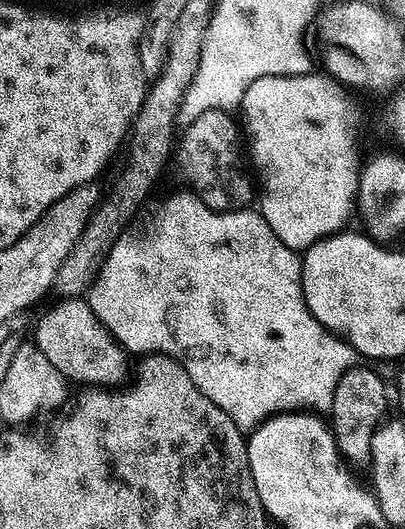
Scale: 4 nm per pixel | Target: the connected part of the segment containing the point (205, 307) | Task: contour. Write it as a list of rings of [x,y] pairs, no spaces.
[[[199,193],[172,194],[160,206],[160,215],[152,226],[152,231],[145,238],[128,238],[122,236],[110,248],[110,252],[104,258],[100,266],[98,276],[92,281],[92,287],[88,289],[86,300],[94,312],[94,316],[120,341],[121,346],[132,356],[147,356],[149,354],[165,354],[175,362],[180,362],[182,368],[194,380],[194,384],[226,416],[234,420],[234,424],[242,432],[251,432],[266,418],[274,414],[287,414],[289,412],[328,412],[332,409],[334,400],[334,388],[338,380],[351,366],[357,365],[358,355],[349,342],[345,342],[339,334],[332,333],[327,327],[314,320],[310,308],[304,302],[304,293],[300,283],[301,255],[291,250],[266,224],[266,220],[260,214],[259,209],[245,208],[243,210],[230,210],[217,213],[216,219],[208,226],[208,234],[204,231],[204,209],[206,203]]]

